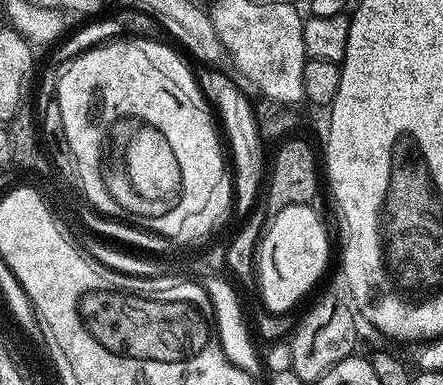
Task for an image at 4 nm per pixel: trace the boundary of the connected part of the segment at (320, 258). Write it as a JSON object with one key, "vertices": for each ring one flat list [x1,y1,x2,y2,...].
{"vertices":[[311,205,282,208,282,212,271,215,263,231,258,247,258,280,263,309,274,315,287,315,316,286,316,281,328,266,328,230,320,214]]}

